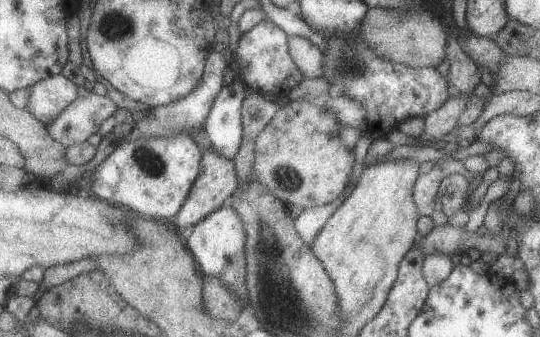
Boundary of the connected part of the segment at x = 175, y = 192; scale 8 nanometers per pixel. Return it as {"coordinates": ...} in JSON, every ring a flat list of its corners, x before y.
{"coordinates":[[189,134,170,138,147,136,135,142,118,141,113,153,95,167,91,191,95,197,125,206,137,215,157,219,175,217,201,175,202,157,201,147]]}

